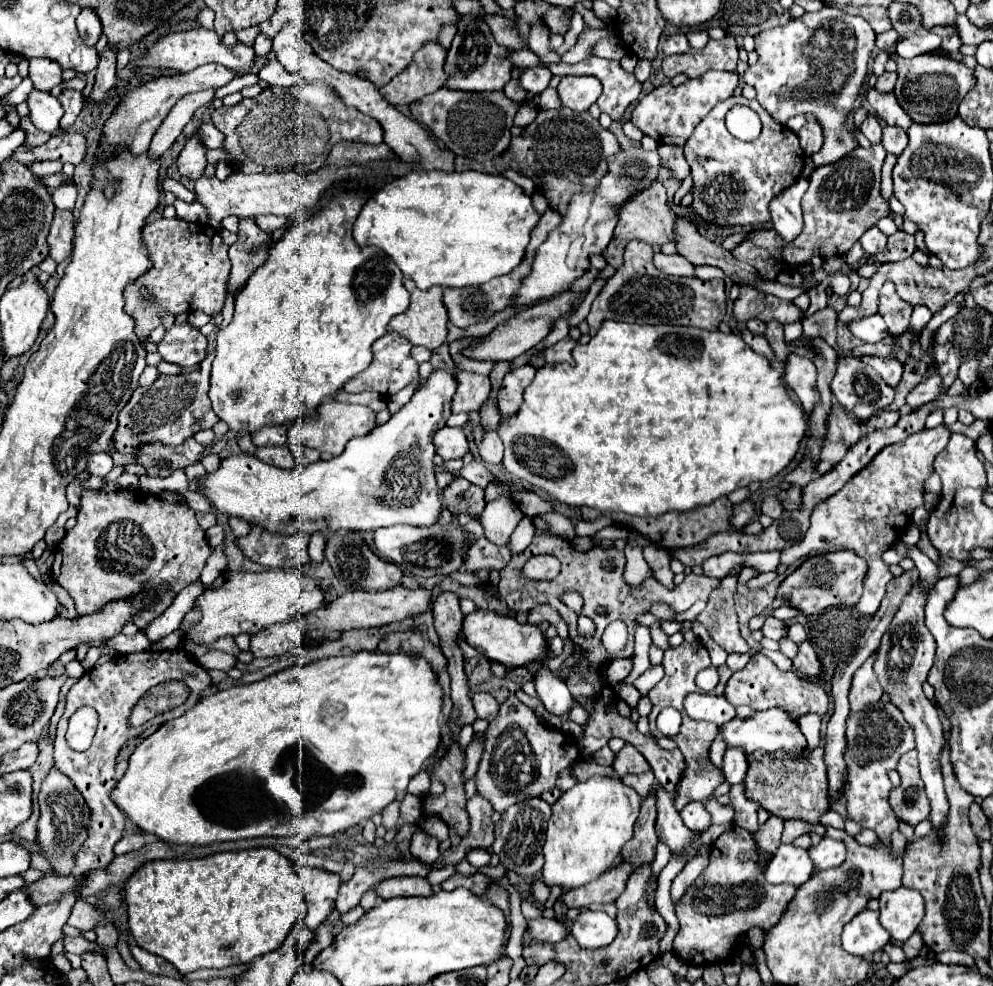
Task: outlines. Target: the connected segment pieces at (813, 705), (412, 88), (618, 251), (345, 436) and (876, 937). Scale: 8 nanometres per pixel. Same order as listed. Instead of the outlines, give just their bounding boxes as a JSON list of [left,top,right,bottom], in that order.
[[724,654,828,718],[380,42,448,106],[604,182,676,268],[288,400,376,456],[842,910,890,958]]

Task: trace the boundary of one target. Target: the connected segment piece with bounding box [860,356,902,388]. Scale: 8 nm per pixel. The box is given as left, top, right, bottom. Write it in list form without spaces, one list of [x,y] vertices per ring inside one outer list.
[[[862,356],[864,364],[872,366],[892,388],[898,386],[902,378],[902,364],[896,358],[880,358],[880,356]]]

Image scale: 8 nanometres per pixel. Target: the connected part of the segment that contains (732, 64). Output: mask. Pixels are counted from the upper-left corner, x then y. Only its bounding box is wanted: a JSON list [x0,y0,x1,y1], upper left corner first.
[662,36,738,78]

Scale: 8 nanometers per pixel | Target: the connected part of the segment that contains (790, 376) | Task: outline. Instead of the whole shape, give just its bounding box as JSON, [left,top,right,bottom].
[784,354,820,412]

